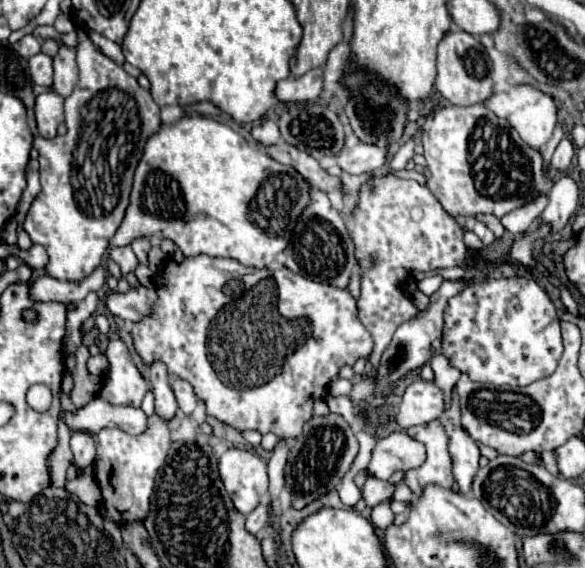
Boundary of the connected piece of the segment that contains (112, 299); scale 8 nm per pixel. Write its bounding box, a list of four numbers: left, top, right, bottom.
[105,285,155,321]

